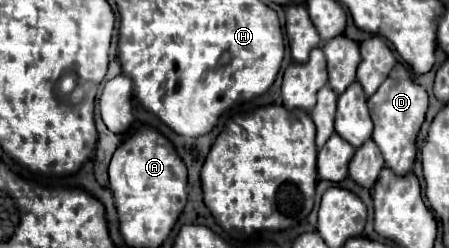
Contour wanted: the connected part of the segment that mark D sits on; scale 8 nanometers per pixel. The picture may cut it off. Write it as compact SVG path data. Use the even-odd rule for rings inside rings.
M395 65L389 77L379 87L379 91L373 97L369 97L367 103L369 103L369 115L375 123L373 141L381 149L385 165L395 175L409 173L415 163L415 155L417 155L417 135L425 121L425 113L429 107L427 91L411 79L409 71L403 65Z

